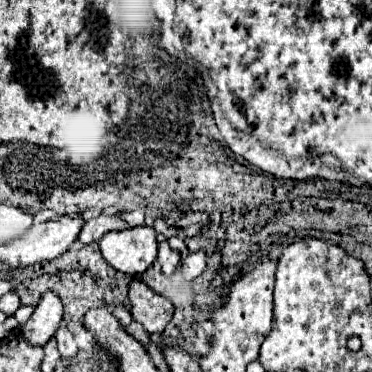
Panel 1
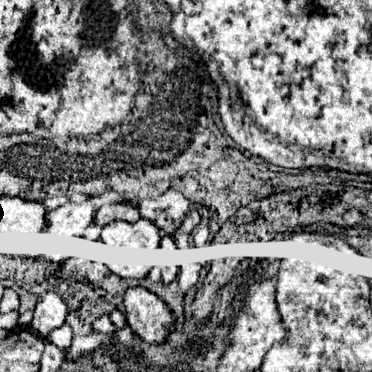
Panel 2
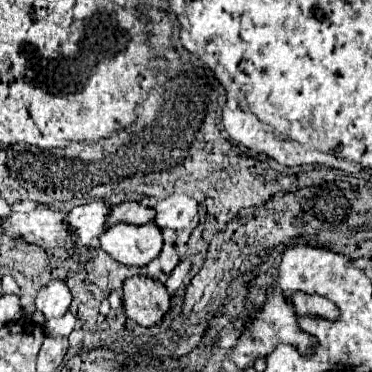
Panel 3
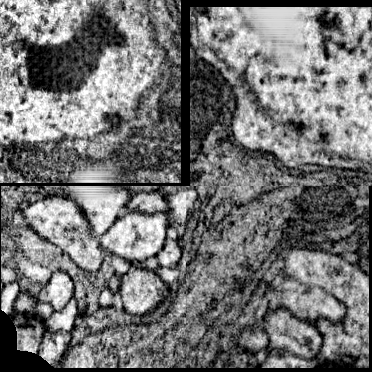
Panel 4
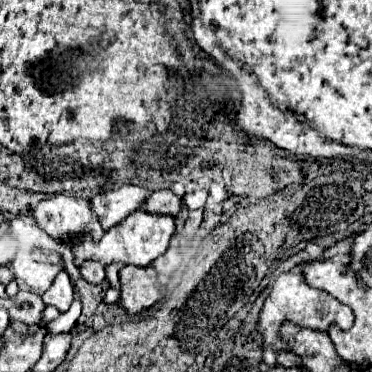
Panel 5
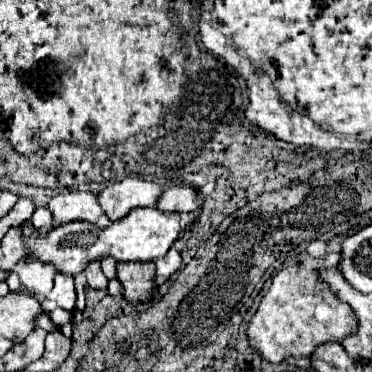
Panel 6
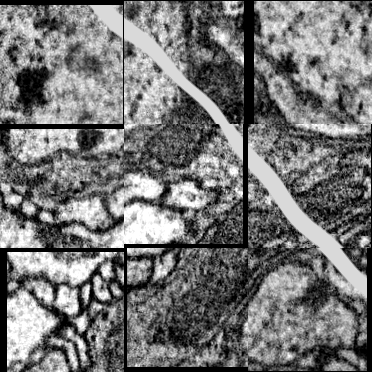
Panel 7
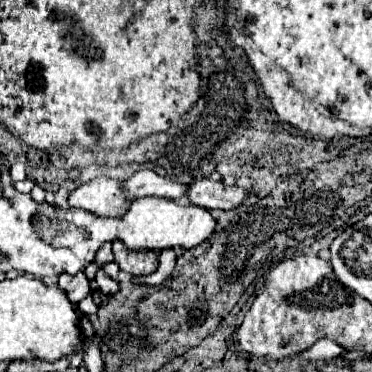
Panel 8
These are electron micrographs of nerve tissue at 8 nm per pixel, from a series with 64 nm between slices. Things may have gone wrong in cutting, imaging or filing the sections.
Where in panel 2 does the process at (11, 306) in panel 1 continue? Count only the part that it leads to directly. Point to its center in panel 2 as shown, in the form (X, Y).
(10, 303)

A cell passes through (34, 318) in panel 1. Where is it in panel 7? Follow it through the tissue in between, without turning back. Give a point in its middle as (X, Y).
(67, 301)

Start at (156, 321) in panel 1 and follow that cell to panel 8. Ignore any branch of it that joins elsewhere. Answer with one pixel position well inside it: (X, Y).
(135, 264)

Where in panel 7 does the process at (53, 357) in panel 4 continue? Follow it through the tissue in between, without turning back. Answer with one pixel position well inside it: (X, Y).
(54, 368)

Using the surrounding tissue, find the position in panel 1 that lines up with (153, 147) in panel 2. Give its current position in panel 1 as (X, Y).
(153, 152)

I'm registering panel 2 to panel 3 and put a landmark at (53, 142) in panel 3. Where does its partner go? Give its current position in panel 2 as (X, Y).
(53, 135)

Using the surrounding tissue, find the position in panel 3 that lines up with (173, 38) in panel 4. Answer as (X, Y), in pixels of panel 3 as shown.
(178, 42)

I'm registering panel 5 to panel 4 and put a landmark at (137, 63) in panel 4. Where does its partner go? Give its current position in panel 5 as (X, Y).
(142, 67)

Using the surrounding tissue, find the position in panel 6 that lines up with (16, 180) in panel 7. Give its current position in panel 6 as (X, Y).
(21, 170)

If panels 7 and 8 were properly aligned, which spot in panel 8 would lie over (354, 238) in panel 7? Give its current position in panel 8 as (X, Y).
(350, 244)

